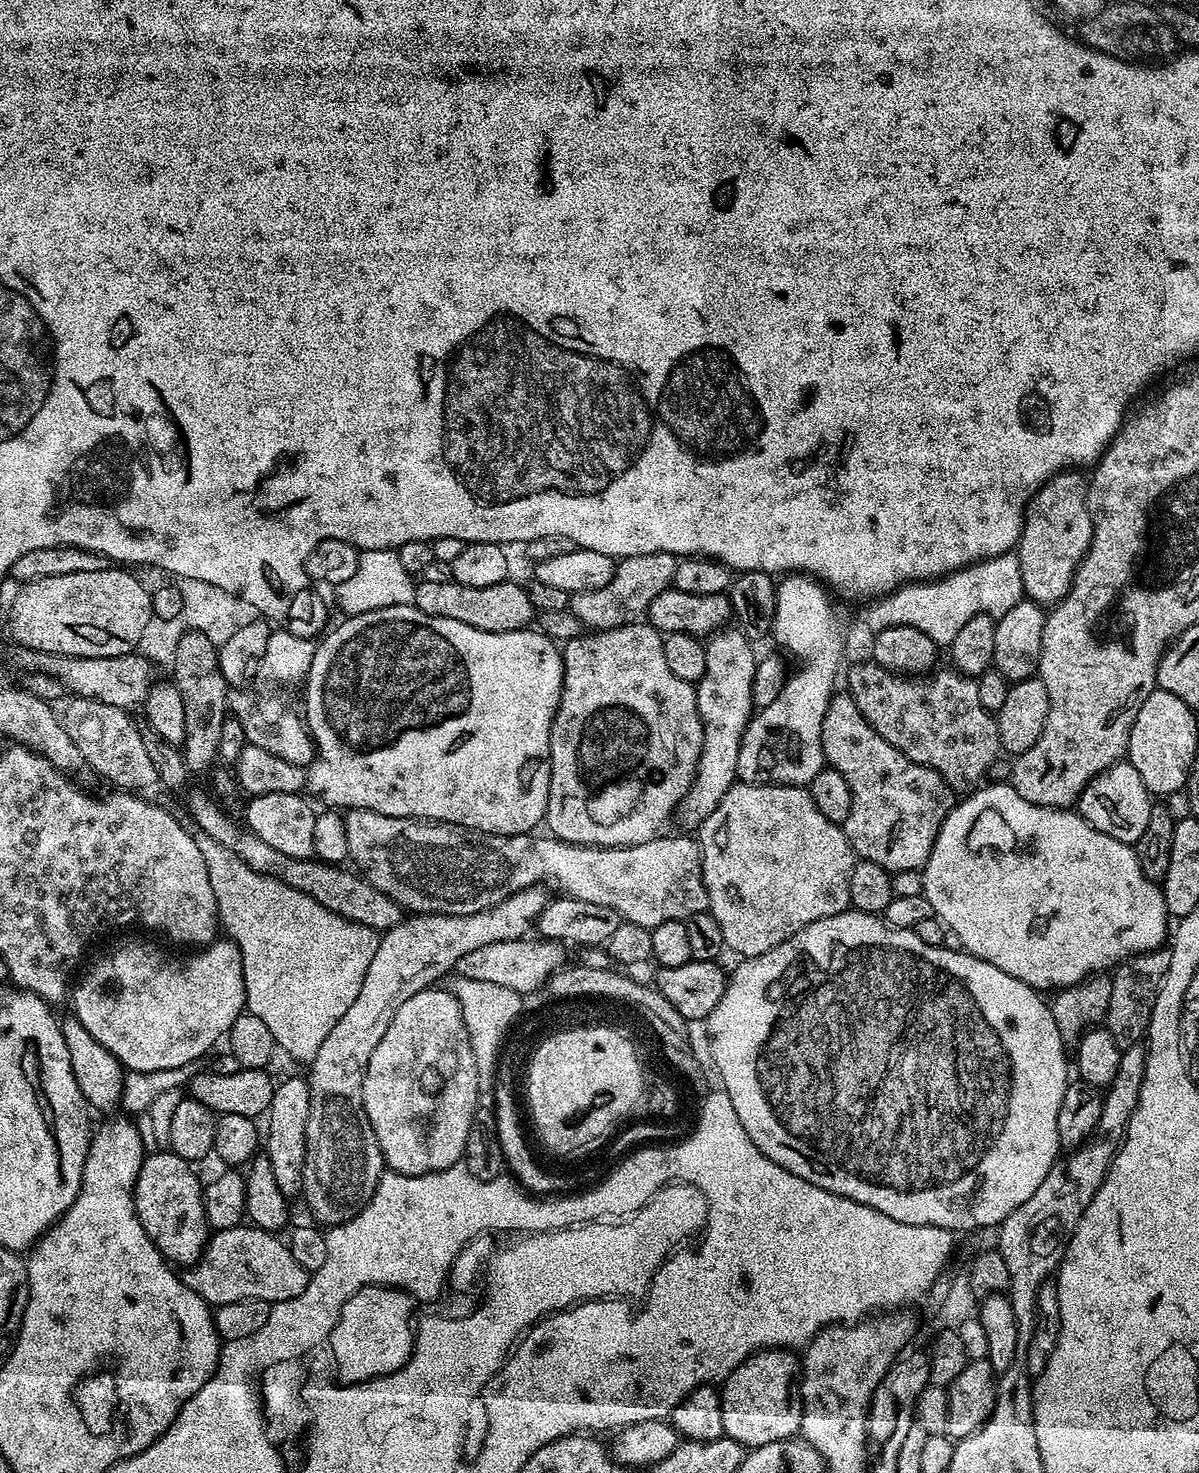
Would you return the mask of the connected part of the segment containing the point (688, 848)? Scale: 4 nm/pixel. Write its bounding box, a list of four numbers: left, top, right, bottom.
[344,808,708,929]

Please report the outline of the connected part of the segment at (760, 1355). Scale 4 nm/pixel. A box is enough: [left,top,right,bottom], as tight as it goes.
[719,1348,798,1450]

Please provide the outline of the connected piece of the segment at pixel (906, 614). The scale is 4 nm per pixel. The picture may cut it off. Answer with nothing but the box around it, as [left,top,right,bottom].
[850,551,1025,646]

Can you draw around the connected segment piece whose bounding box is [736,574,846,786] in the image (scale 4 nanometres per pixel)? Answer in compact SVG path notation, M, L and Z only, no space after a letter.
M788 574L783 577L776 585L776 605L774 606L774 614L772 615L772 628L770 631L771 639L776 639L778 643L785 644L798 659L804 660L804 665L797 670L796 673L789 675L781 686L780 693L774 698L774 702L765 708L759 709L748 721L744 737L742 738L742 746L738 750L738 766L736 767L736 775L743 783L746 784L798 784L807 786L811 784L814 774L818 774L826 766L824 751L822 750L822 742L820 741L820 727L822 726L822 718L826 714L826 706L832 700L836 684L836 671L840 668L840 659L844 656L844 628L846 632L846 620L840 617L840 612L836 609L836 604L831 600L829 589L825 587L821 581L807 574Z

